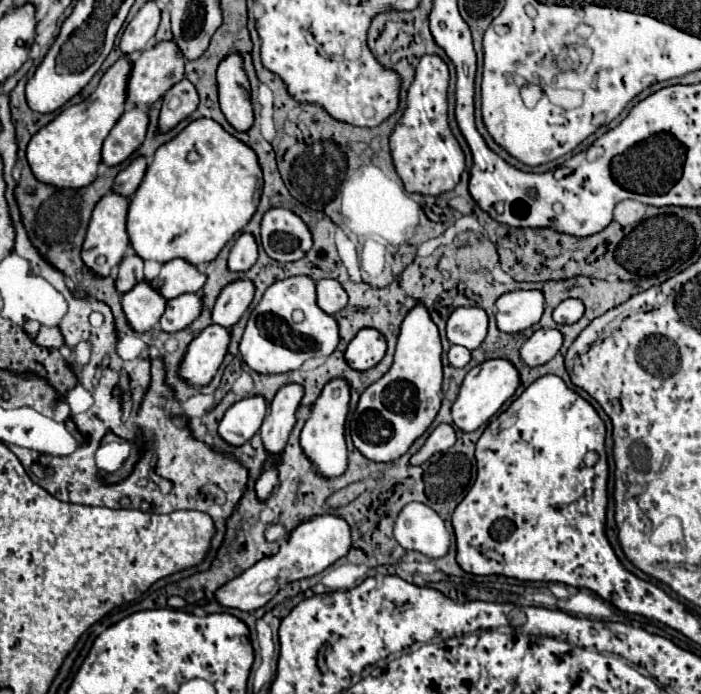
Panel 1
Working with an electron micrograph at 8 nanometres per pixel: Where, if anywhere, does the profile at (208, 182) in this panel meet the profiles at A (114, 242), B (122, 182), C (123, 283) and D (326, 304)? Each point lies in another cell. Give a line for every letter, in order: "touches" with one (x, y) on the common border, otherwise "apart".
A: touches (126, 221)
B: touches (142, 180)
C: touches (140, 257)
D: apart

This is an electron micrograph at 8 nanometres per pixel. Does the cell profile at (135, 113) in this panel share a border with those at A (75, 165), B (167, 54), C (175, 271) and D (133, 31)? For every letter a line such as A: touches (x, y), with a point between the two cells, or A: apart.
A: touches (109, 133)
B: touches (139, 105)
C: apart
D: apart

